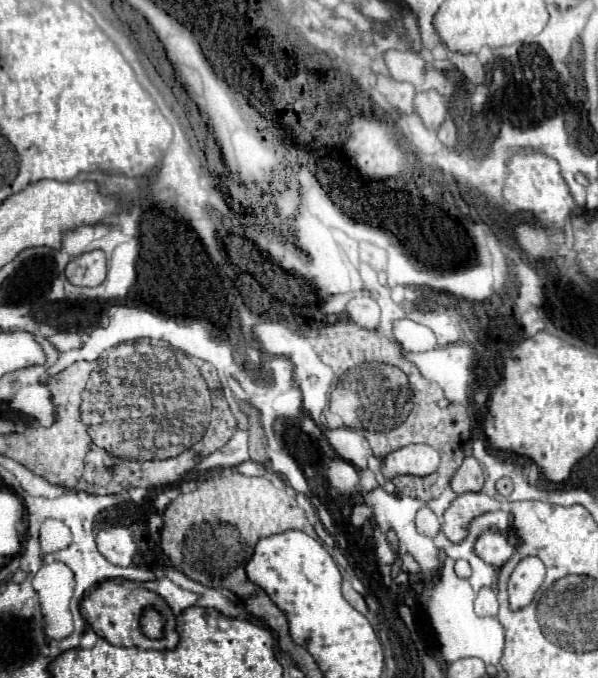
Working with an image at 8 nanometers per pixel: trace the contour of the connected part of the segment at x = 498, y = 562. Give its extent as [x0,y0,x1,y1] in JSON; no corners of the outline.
[473,528,515,568]

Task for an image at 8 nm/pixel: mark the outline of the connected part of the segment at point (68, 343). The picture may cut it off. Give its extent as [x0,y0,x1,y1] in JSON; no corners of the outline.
[47,330,83,352]

